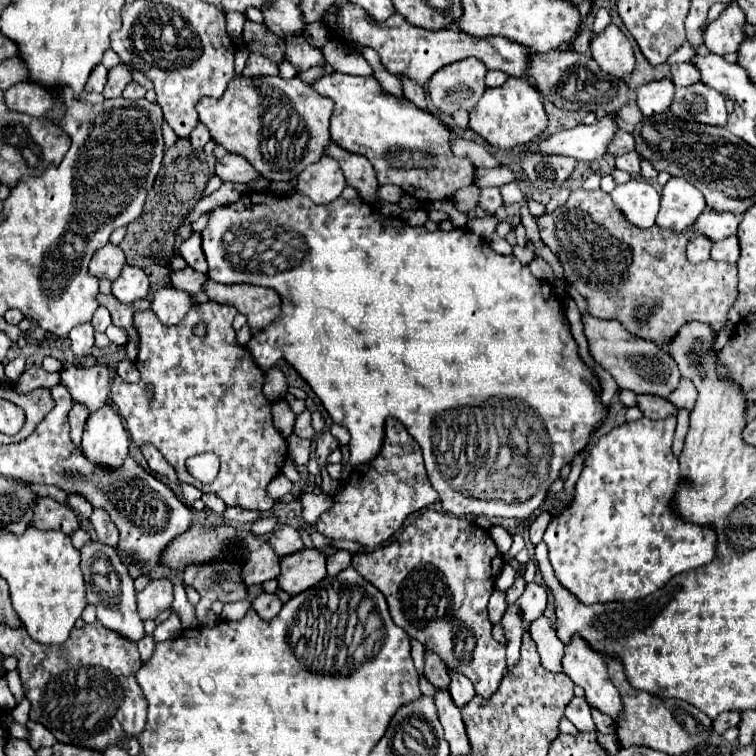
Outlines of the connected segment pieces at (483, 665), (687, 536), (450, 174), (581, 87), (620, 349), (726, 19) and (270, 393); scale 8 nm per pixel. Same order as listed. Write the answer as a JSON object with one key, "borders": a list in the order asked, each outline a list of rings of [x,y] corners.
{"borders":[[[[426,510],[388,546],[354,554],[352,566],[384,594],[392,620],[410,638],[434,650],[448,668],[466,674],[482,698],[498,690],[506,672],[506,650],[490,634],[486,606],[504,560],[488,530],[468,518]]],[[[676,416],[666,420],[640,418],[610,430],[588,450],[572,504],[550,520],[544,542],[550,552],[554,574],[582,604],[638,600],[662,588],[672,576],[706,566],[714,560],[718,544],[716,530],[710,524],[700,526],[686,522],[672,510],[672,500],[682,484],[678,458],[672,454],[674,428]]],[[[330,72],[312,84],[334,100],[330,122],[332,142],[348,152],[362,154],[376,170],[380,186],[396,184],[418,200],[450,200],[456,190],[474,184],[476,166],[452,154],[452,130],[432,112],[420,110],[408,98],[388,94],[374,76]]],[[[552,50],[548,54],[530,56],[530,66],[526,78],[532,76],[536,90],[562,110],[582,110],[582,112],[606,112],[612,114],[628,102],[628,84],[624,78],[616,78],[600,70],[600,66],[586,54],[574,50]]],[[[586,314],[582,322],[594,360],[600,362],[612,374],[612,378],[618,382],[620,388],[632,390],[636,394],[652,394],[660,398],[668,398],[674,392],[674,388],[680,382],[680,372],[676,362],[666,354],[662,346],[630,334],[616,320],[600,320]]],[[[730,2],[726,10],[708,24],[704,32],[704,44],[712,54],[724,56],[728,52],[736,52],[740,42],[744,40],[744,12],[738,2]]],[[[270,368],[266,372],[266,382],[264,382],[264,396],[270,400],[270,402],[276,402],[280,398],[284,398],[288,392],[288,382],[286,382],[286,376],[280,368]]]]}

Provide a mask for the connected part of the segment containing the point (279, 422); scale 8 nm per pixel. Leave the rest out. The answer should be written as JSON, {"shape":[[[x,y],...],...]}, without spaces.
{"shape":[[[280,400],[276,404],[272,404],[272,416],[274,416],[274,426],[276,430],[288,438],[292,434],[294,422],[296,422],[296,414],[290,410],[290,404],[286,400]]]}

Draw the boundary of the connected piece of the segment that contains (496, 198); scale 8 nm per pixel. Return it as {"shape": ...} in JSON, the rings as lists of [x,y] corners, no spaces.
{"shape":[[[484,188],[484,190],[482,190],[482,194],[480,194],[478,204],[480,204],[480,206],[486,210],[486,212],[494,214],[494,212],[496,212],[496,210],[502,206],[500,188]]]}

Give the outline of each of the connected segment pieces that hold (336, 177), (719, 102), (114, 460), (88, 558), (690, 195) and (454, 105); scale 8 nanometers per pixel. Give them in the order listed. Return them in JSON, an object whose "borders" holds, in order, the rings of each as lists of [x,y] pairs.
{"borders":[[[[322,156],[316,164],[298,176],[296,190],[306,194],[314,204],[330,204],[346,186],[344,174],[334,158]]],[[[704,82],[678,88],[670,110],[684,120],[694,120],[712,126],[724,126],[728,116],[724,96],[706,86]]],[[[110,404],[88,416],[82,434],[82,450],[92,462],[104,466],[120,466],[128,456],[128,434]]],[[[90,540],[80,548],[80,568],[86,582],[88,602],[96,606],[96,618],[110,630],[126,636],[132,642],[138,642],[144,636],[142,618],[136,612],[136,592],[134,580],[128,574],[126,564],[120,560],[116,548],[102,544],[100,540]]],[[[670,178],[662,190],[656,224],[674,232],[684,232],[706,208],[704,196],[686,178]]],[[[466,58],[440,68],[428,82],[432,104],[446,114],[472,110],[486,90],[486,70],[478,58]]]]}

